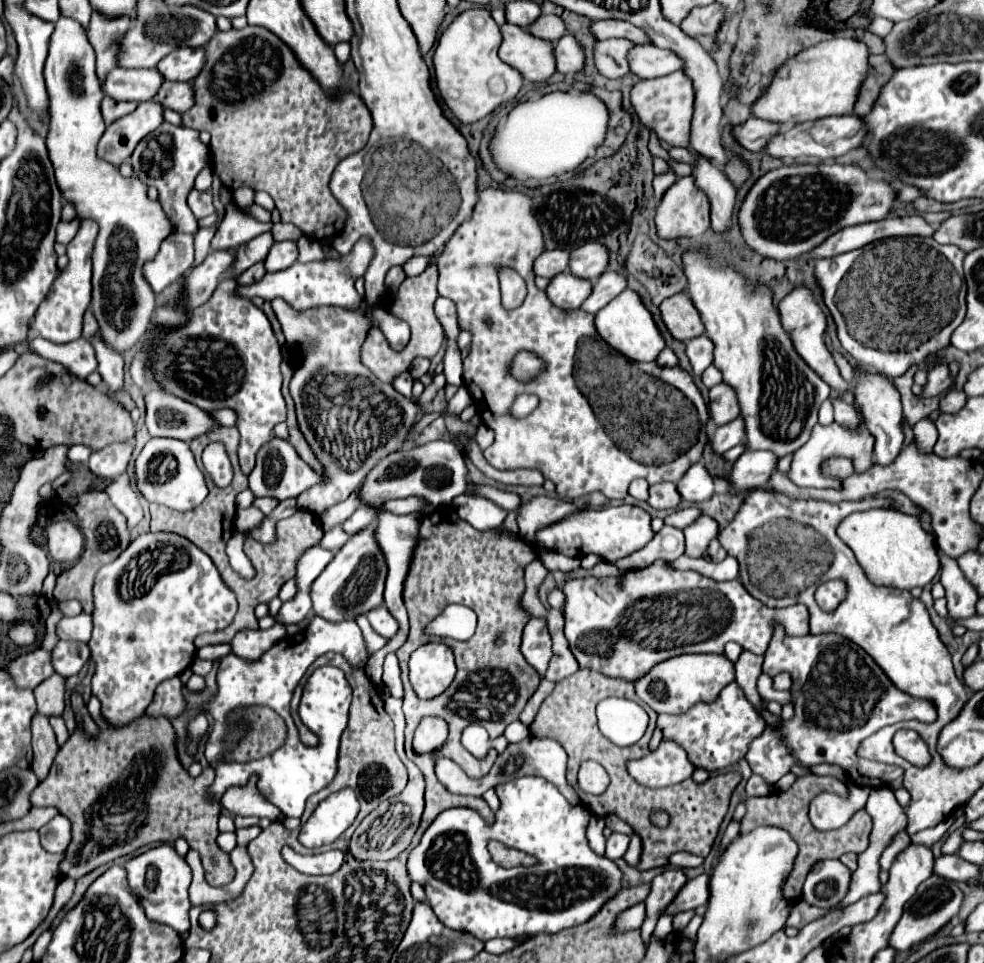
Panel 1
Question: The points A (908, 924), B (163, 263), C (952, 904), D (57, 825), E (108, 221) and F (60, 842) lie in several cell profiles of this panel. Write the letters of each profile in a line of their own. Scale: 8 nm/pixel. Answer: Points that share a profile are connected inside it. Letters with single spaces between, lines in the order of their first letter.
A C
B
D F
E

